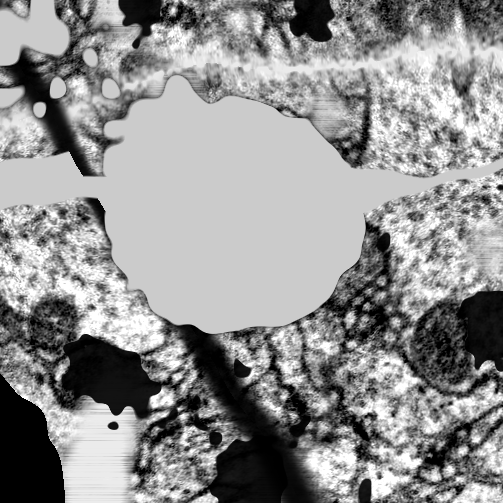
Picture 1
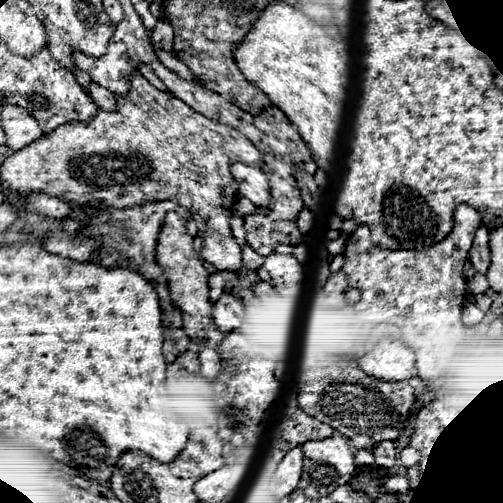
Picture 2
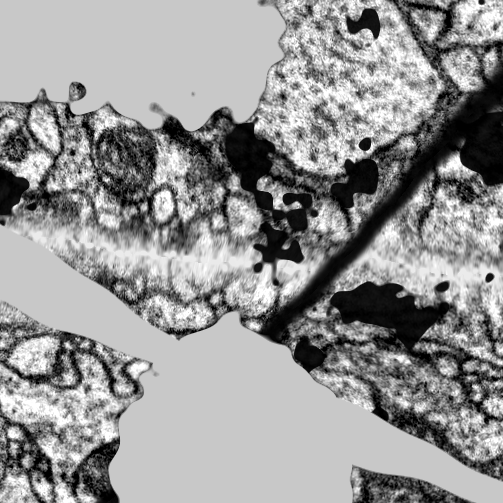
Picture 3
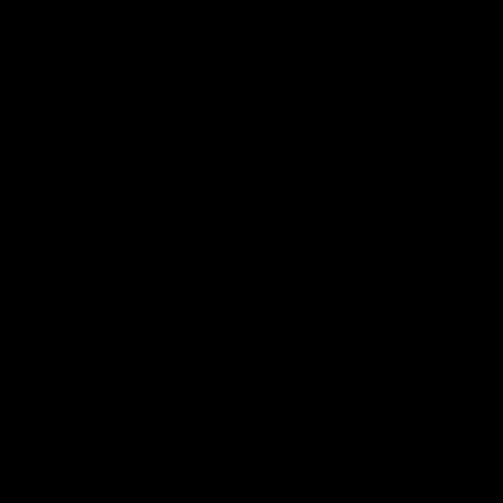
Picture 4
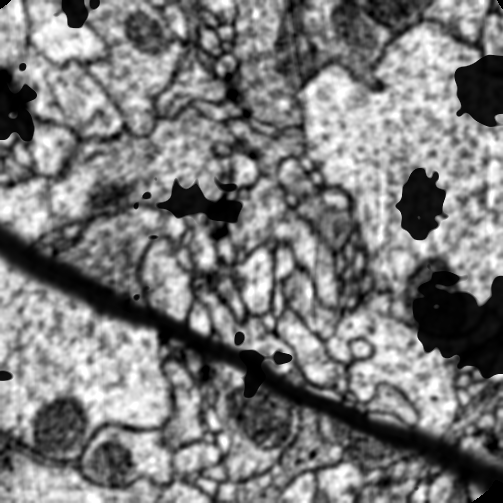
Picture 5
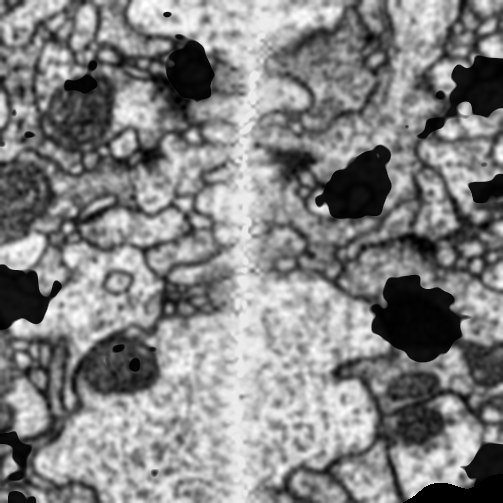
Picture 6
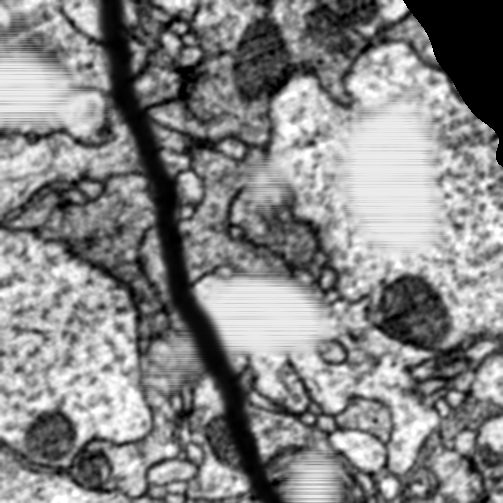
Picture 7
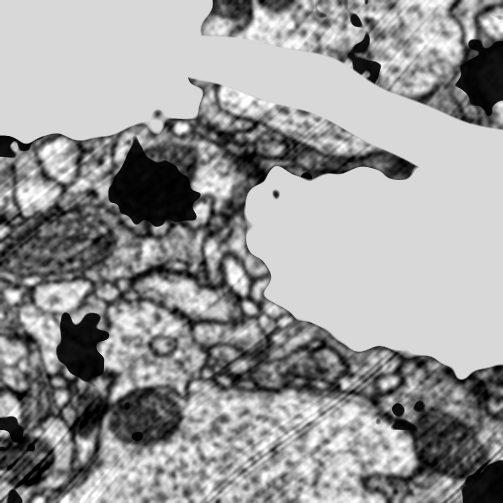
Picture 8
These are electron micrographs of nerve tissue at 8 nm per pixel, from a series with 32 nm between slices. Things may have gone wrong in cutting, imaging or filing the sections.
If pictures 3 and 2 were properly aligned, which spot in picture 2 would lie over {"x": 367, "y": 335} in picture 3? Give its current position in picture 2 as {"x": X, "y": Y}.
{"x": 210, "y": 97}

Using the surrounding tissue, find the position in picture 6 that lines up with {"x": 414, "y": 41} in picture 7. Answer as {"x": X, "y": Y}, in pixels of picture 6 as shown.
{"x": 363, "y": 456}

